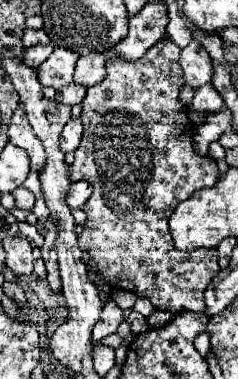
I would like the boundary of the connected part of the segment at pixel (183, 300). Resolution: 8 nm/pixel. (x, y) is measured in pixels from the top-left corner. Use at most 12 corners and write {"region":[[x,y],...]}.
{"region":[[180,47],[110,57],[70,167],[90,281],[204,311],[217,248],[168,219],[218,181]]}

